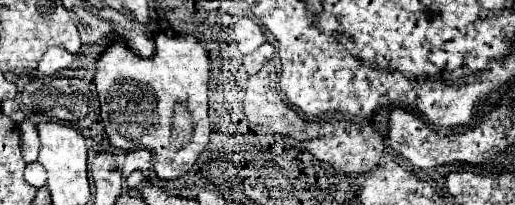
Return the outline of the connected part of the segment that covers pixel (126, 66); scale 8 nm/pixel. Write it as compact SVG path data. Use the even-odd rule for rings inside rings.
M158 33L156 35L156 53L154 57L150 59L140 59L138 55L134 55L130 49L122 47L122 45L112 45L110 49L106 49L102 53L102 57L98 59L98 67L96 67L96 89L98 89L98 99L100 99L100 105L102 105L102 123L104 123L104 129L106 129L106 135L110 139L110 143L118 149L134 149L134 147L144 147L148 149L152 155L154 155L154 169L156 169L156 175L162 179L162 181L170 181L170 179L178 179L182 175L188 173L188 157L198 157L196 163L204 157L210 155L210 105L206 105L206 77L210 75L210 64L208 55L206 55L206 49L192 37L192 35L174 35L174 37L168 37L166 33ZM174 107L190 107L190 123L194 123L194 131L190 131L190 139L182 139L182 143L178 143L178 139L174 139Z

